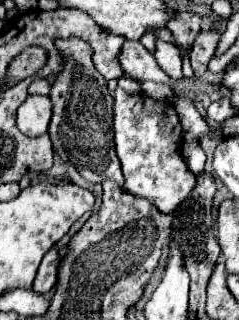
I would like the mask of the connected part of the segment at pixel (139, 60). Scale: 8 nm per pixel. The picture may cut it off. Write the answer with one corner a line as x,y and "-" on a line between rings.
127,40
123,44
123,50
119,54
119,62
123,66
125,76
137,80
137,82
145,82
145,80
153,80
153,82
163,82
163,84
175,84
177,80
171,80
157,64
157,60
153,58
153,54
141,44
141,42
133,42

